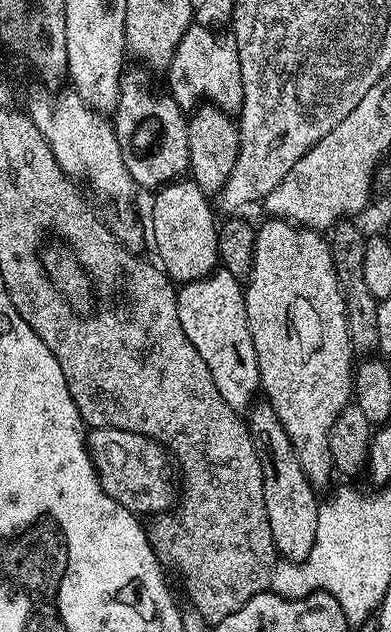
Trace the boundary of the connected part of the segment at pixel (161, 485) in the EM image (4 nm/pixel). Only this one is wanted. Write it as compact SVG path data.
M91 426L86 431L86 450L90 453L91 461L94 462L94 468L104 493L108 493L108 497L112 497L112 501L120 501L120 505L124 505L124 509L134 512L139 517L153 517L163 514L175 506L180 494L180 487L176 482L176 467L161 443L144 437L140 433L132 433L124 429Z

